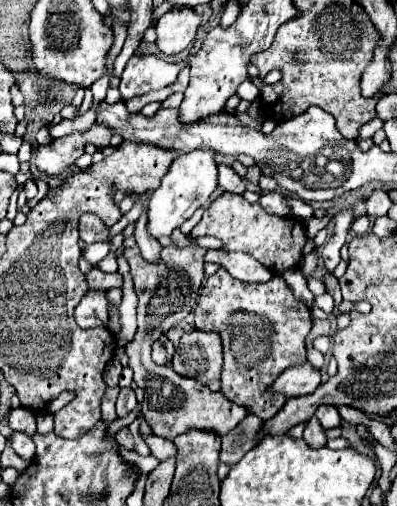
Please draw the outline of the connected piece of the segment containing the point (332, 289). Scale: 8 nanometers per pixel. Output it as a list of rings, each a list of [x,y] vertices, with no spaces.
[[[327,274],[327,276],[323,278],[323,282],[327,284],[327,292],[333,296],[335,304],[341,304],[341,292],[339,292],[339,282],[337,282],[337,278],[335,278],[333,274]]]

